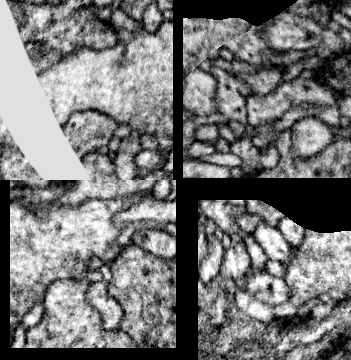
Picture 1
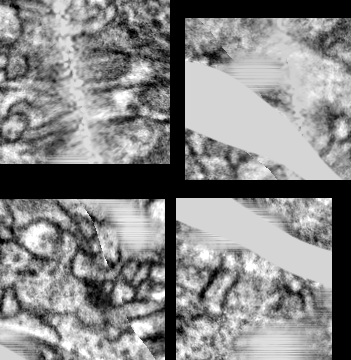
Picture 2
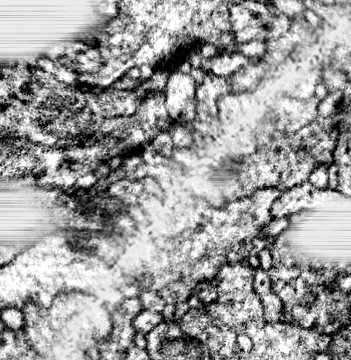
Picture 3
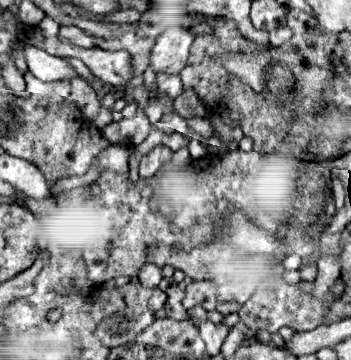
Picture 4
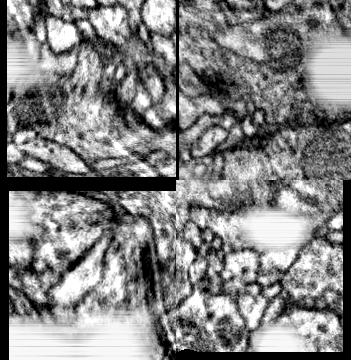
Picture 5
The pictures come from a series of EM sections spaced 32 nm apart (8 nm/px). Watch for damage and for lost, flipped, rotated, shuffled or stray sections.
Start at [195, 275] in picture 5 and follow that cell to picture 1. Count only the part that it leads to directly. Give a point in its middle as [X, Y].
[149, 159]

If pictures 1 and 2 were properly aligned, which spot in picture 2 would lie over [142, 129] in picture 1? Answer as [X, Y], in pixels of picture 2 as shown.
[207, 51]

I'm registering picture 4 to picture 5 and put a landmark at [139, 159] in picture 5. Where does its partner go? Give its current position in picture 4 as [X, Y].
[92, 180]

